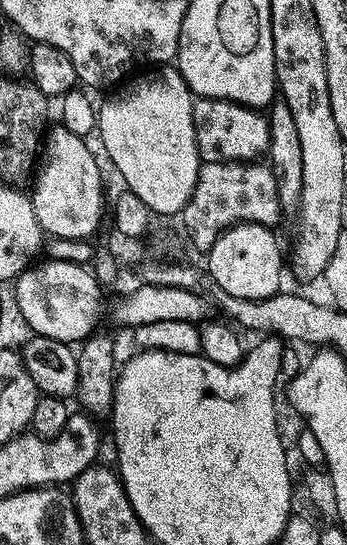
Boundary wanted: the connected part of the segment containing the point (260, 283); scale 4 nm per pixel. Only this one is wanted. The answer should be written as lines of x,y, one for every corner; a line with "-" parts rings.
237,223
235,227
223,231
208,253
208,259
210,259
208,275
213,286
224,289
224,293
232,293
232,297
245,299
267,299
279,294
281,287
278,286
282,283
282,247
274,234
271,228
259,223

